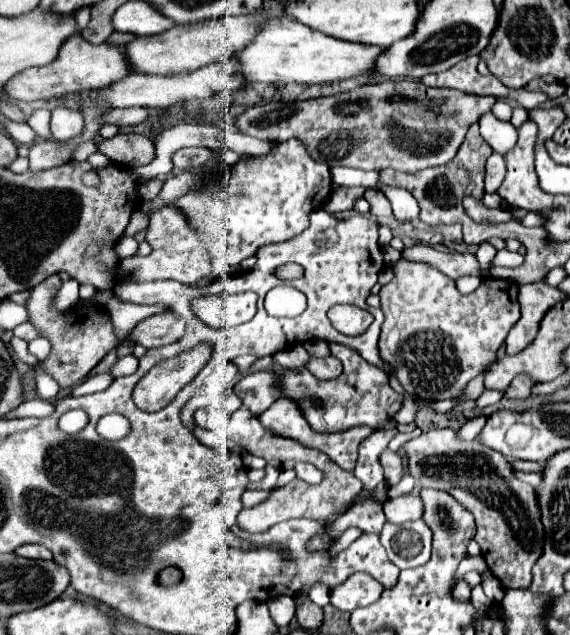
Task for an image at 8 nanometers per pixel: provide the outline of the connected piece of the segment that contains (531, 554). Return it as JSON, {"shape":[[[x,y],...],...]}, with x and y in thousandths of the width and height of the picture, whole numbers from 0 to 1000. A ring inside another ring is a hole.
{"shape":[[[782,672],[782,676],[761,676],[751,682],[740,682],[730,691],[719,691],[709,701],[709,710],[716,717],[716,745],[737,757],[737,767],[765,770],[789,776],[811,798],[818,798],[832,817],[835,817],[835,855],[846,865],[846,877],[853,880],[863,906],[881,918],[884,928],[930,928],[933,918],[933,893],[947,880],[954,865],[954,830],[947,820],[947,795],[940,773],[909,757],[902,751],[898,729],[874,710],[846,701],[842,694],[811,694],[804,691],[804,676]]]}

